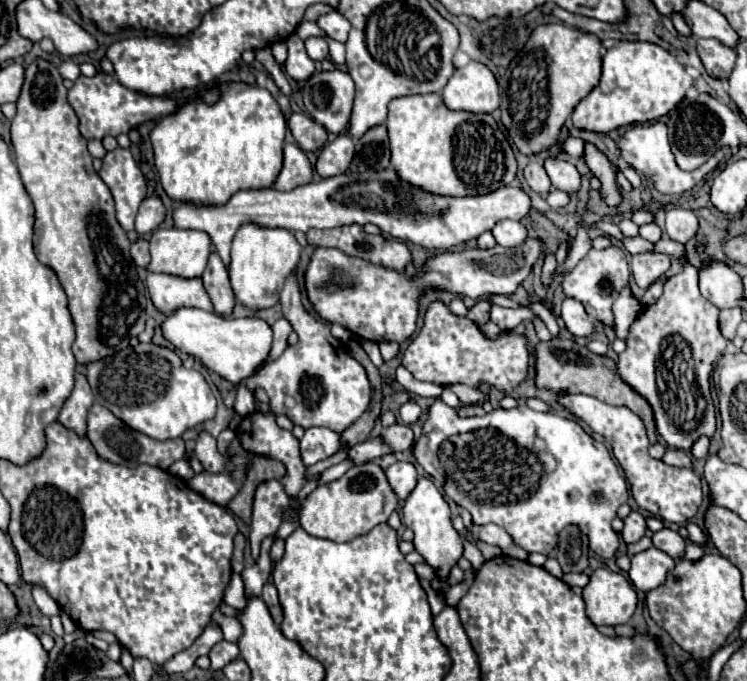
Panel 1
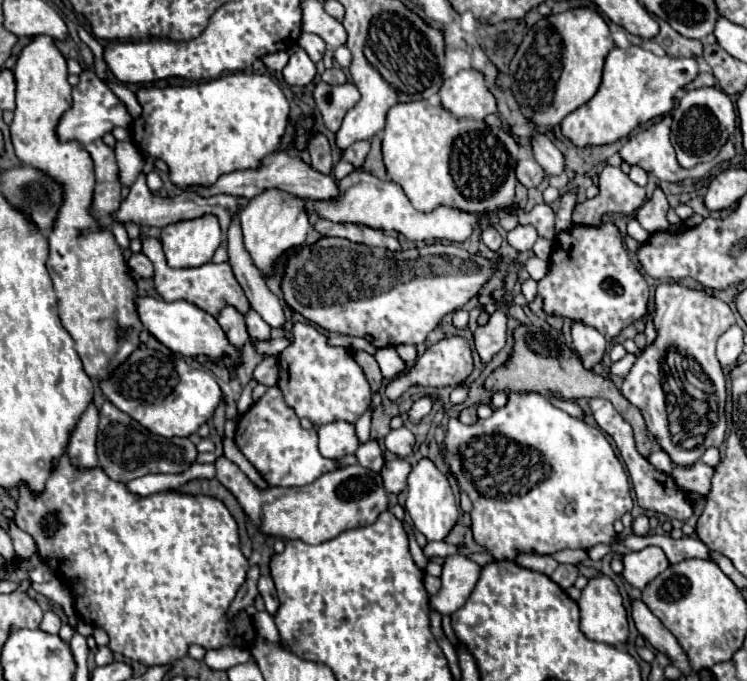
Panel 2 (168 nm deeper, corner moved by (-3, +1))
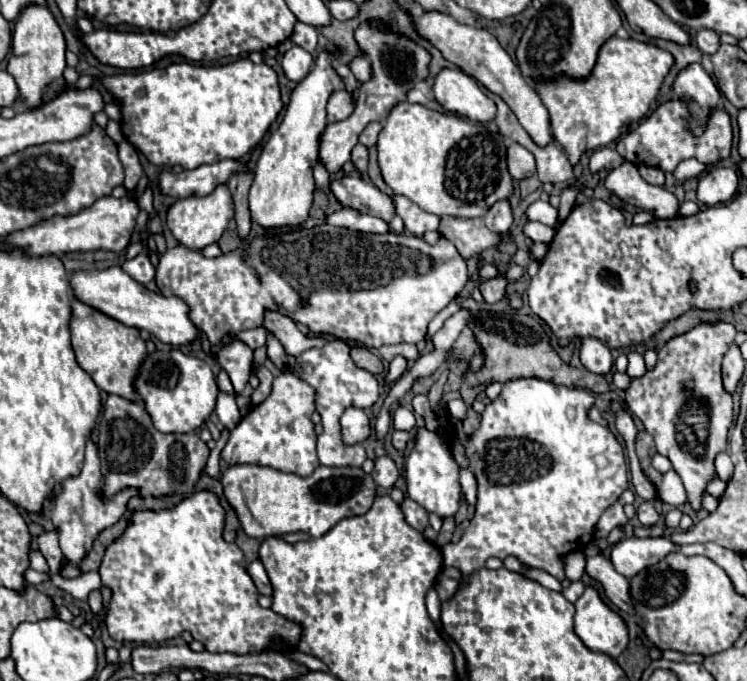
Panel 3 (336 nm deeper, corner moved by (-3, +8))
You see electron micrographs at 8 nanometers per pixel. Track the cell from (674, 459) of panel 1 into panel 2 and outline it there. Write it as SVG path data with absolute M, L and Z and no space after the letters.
M695 462L691 466L673 464L671 476L675 478L675 482L679 482L679 486L683 486L683 490L705 496L709 490L709 484L711 484L711 470L713 468L703 462Z

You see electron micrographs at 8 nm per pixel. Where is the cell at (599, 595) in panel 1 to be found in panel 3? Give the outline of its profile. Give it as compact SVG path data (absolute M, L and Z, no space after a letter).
M593 587L585 589L575 609L575 633L585 647L617 659L629 643L625 621L601 601Z

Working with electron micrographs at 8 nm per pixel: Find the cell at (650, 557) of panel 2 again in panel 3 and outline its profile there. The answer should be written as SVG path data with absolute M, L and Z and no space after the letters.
M647 537L647 539L621 539L611 549L611 563L617 573L631 577L637 575L643 567L649 567L651 563L659 563L665 555L679 551L675 543L671 543L667 537Z

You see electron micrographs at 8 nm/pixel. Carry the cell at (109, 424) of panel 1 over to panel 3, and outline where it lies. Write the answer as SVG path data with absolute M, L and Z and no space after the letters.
M109 395L99 421L99 459L103 473L103 501L107 503L119 491L135 487L139 497L165 497L193 493L205 463L209 447L197 433L161 433L155 429L149 413L141 403Z

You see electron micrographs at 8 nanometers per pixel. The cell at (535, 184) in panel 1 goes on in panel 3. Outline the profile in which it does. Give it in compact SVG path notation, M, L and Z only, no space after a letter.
M511 143L507 147L507 169L515 181L531 177L535 173L535 157L519 143Z

